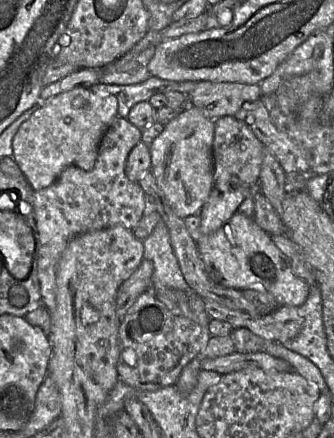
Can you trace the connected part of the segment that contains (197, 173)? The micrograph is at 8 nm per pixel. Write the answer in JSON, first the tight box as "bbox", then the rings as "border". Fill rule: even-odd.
{"bbox":[150,105,215,219],"border":[[[189,105],[150,144],[150,171],[171,209],[182,219],[199,214],[215,186],[213,141],[214,121]]]}

